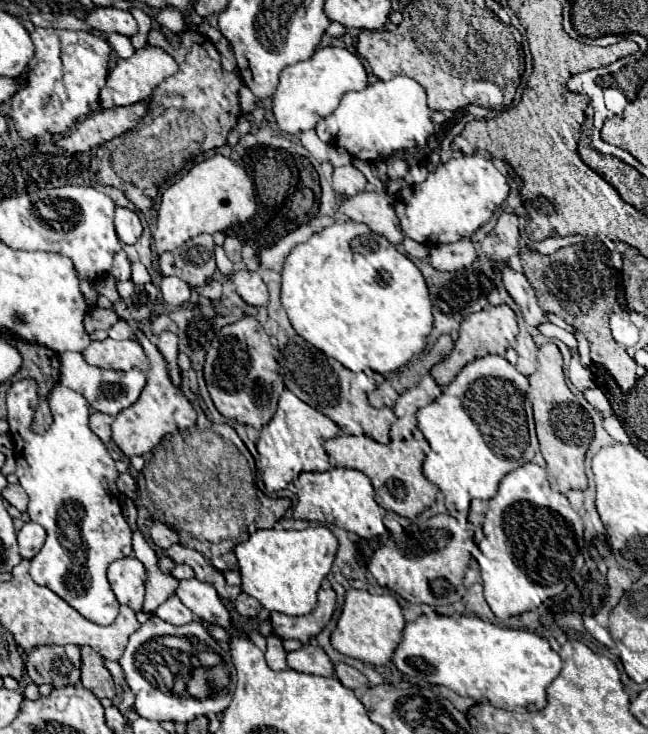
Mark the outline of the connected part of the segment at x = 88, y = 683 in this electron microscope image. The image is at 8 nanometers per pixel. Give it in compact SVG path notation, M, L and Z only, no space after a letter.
M81 647L81 683L99 699L115 697L113 677L105 667L103 657L99 657L99 653L95 653L91 647Z

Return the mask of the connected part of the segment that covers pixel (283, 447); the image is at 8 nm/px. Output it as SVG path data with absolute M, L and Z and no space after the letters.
M285 389L279 397L279 405L273 419L261 429L257 441L265 489L269 493L281 491L303 471L327 471L331 463L329 463L329 455L323 449L323 443L331 437L337 437L339 431L341 429L329 417L309 407L299 397L295 397L289 389Z

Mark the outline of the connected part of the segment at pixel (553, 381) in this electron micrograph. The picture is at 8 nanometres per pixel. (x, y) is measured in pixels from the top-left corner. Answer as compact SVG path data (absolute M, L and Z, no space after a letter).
M547 343L539 349L539 367L533 375L529 375L529 385L531 387L527 391L527 397L533 405L536 434L551 487L559 493L567 493L571 489L585 489L587 477L583 461L585 451L593 439L593 421L565 383L563 357L555 343Z

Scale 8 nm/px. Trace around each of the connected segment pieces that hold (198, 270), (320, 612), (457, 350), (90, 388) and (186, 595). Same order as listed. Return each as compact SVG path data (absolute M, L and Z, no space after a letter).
M207 233L197 235L187 243L183 243L179 249L171 253L163 253L159 257L161 273L175 275L187 281L191 287L201 287L215 273L213 249L215 249L215 243L211 235Z
M321 587L317 593L317 607L313 613L303 617L289 617L283 613L271 613L273 635L279 639L299 639L309 643L321 633L321 629L331 621L337 605L337 595L331 587Z
M497 305L497 307L491 307L491 309L483 309L479 313L471 313L463 319L461 323L461 331L459 331L459 339L451 351L451 355L437 363L433 369L431 369L431 375L433 379L443 387L447 383L451 383L455 379L455 375L467 365L471 363L475 357L483 355L483 353L497 353L497 355L505 355L507 347L511 343L515 343L515 337L517 337L517 323L515 323L515 313L509 305Z
M63 353L61 355L61 379L59 379L59 383L81 393L93 409L107 413L107 415L117 415L121 409L131 407L139 399L141 391L145 389L147 375L137 367L127 371L127 373L99 369L99 367L87 365L87 361L83 359L81 353Z
M183 579L183 581L179 581L175 595L199 619L203 619L207 623L213 623L213 625L221 625L225 629L231 625L229 611L221 603L213 585L203 583L199 579L187 579L187 581Z

